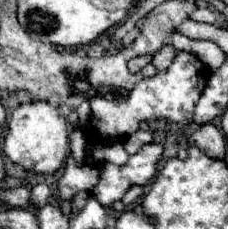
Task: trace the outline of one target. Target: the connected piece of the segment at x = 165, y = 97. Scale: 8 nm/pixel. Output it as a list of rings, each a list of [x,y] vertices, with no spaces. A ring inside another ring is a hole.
[[[178,51],[168,71],[138,81],[128,97],[122,95],[116,95],[116,99],[108,99],[100,95],[92,97],[90,99],[92,119],[86,129],[86,135],[92,137],[94,141],[110,141],[114,137],[132,135],[134,131],[138,131],[140,121],[152,121],[152,119],[170,119],[174,123],[186,125],[192,121],[194,105],[198,103],[208,77],[210,77],[210,69],[198,57],[194,57],[192,53]]]

